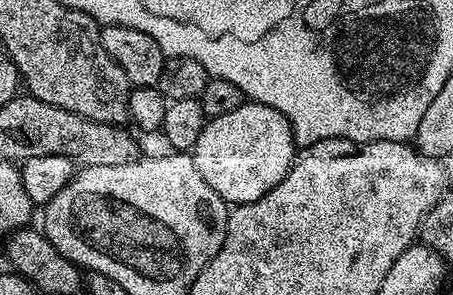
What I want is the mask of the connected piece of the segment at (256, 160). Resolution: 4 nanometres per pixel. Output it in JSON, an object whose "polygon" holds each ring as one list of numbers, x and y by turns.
{"polygon":[[243,101,240,108,209,119,196,140,194,163,204,180,227,204,260,200,290,170,295,161,296,143,288,120,276,108]]}

